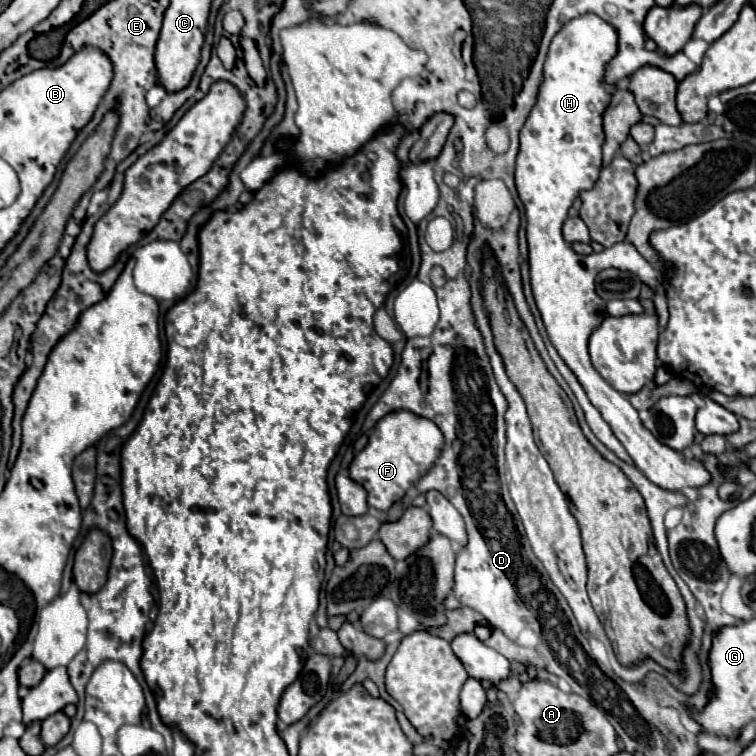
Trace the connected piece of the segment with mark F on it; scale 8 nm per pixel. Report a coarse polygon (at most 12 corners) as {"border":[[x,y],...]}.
{"border":[[386,414],[350,478],[386,512],[444,444],[432,420]]}

